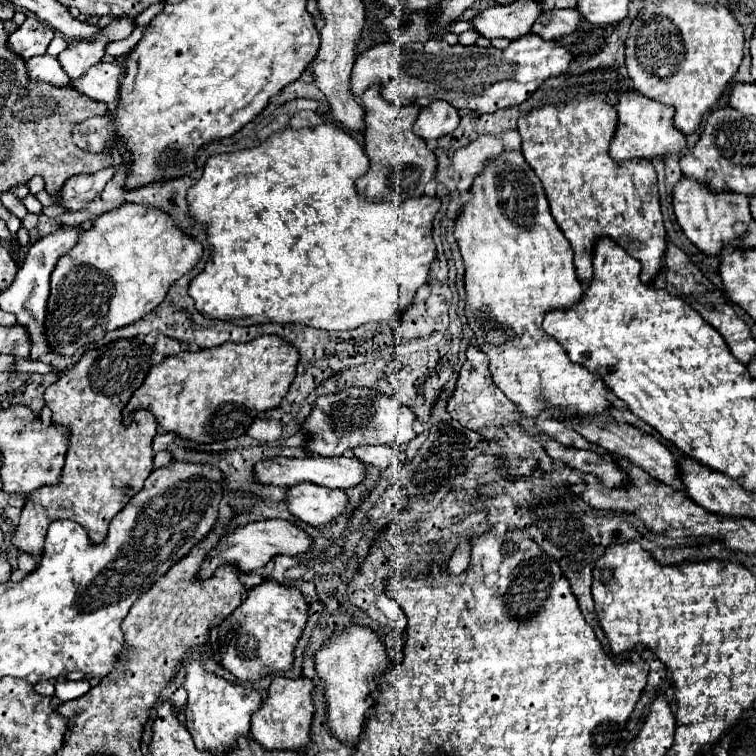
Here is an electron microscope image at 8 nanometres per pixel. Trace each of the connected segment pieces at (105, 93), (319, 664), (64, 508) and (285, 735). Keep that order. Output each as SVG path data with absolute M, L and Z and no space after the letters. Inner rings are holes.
M100 61L98 65L90 67L82 77L72 79L72 85L94 101L116 103L120 89L120 75L122 71L116 63Z
M346 625L336 629L334 635L330 635L316 651L316 671L326 683L324 695L328 701L328 725L334 729L336 737L342 737L342 741L350 745L358 743L366 711L374 705L372 697L378 689L374 677L386 669L386 665L388 657L378 631L364 625Z
M118 339L104 349L86 351L82 359L68 371L60 373L60 379L46 389L46 405L52 411L52 421L58 425L66 425L70 429L70 445L66 451L66 465L62 469L62 477L58 485L42 487L26 497L26 505L20 515L20 525L12 535L12 545L18 551L30 555L42 555L44 537L48 531L48 523L56 519L72 519L80 523L88 531L88 539L92 545L98 545L108 535L108 525L116 513L124 509L124 505L144 487L146 477L152 473L152 439L156 435L156 419L150 413L150 427L138 427L132 423L130 427L122 425L120 409L128 403L132 393L142 385L150 365L150 345L138 345L136 339Z
M274 677L268 687L268 697L262 701L260 709L252 715L252 737L262 743L266 749L306 749L306 741L310 741L310 723L314 715L312 703L314 681L306 677L288 679Z

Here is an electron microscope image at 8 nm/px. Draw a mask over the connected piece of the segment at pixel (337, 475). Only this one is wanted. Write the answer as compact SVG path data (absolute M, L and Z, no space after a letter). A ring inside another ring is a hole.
M308 455L304 459L288 459L288 457L274 457L264 459L254 465L254 477L262 485L278 485L278 487L292 487L302 481L322 485L328 489L348 489L358 485L366 477L366 467L362 467L362 461L354 461L352 455L340 455L340 457L320 457L320 455Z

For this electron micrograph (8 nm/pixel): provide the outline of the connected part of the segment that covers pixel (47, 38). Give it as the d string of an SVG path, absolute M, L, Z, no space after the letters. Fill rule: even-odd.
M28 17L24 25L20 25L18 31L10 35L10 49L28 61L34 55L46 53L46 47L52 41L52 37L54 31L50 27L46 27L34 17Z

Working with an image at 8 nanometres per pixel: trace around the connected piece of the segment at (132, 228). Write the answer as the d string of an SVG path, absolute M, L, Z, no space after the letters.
M122 205L92 221L92 225L80 235L74 249L52 271L50 297L46 305L44 333L48 347L64 357L72 357L80 347L104 339L108 331L132 325L144 315L154 311L166 297L170 285L188 273L202 257L202 245L184 235L170 215L158 213L158 209L142 209L142 205Z

